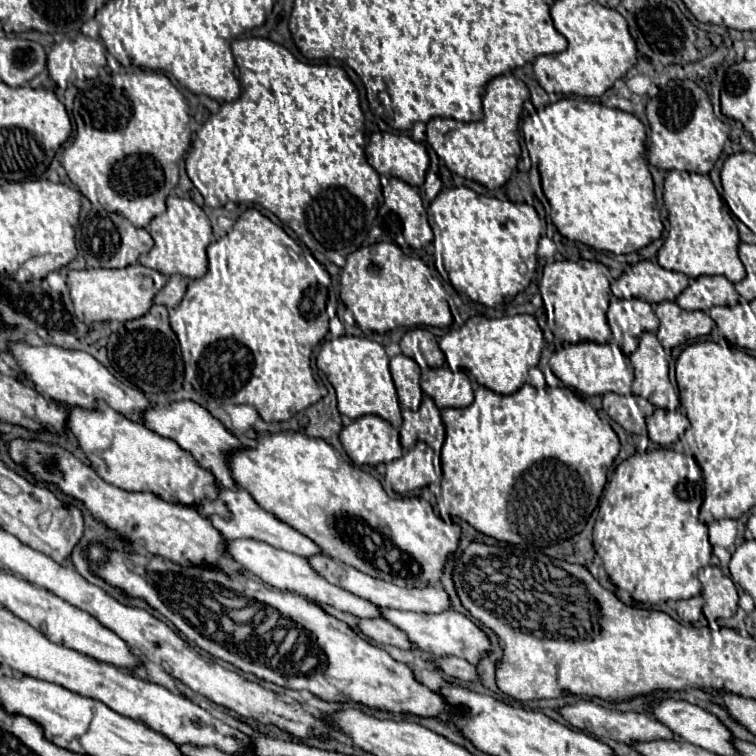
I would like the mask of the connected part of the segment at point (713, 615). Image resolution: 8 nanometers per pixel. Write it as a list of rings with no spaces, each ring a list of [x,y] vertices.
[[[706,566],[698,574],[702,582],[702,598],[704,598],[704,616],[708,627],[717,631],[717,621],[720,618],[730,618],[736,614],[738,608],[738,592],[734,582],[720,572],[716,566]]]

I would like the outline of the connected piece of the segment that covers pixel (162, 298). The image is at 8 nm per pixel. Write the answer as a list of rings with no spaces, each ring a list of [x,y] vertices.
[[[170,276],[166,286],[156,294],[154,298],[154,304],[164,304],[164,306],[178,306],[180,300],[184,298],[184,292],[186,292],[186,286],[188,286],[188,278],[186,276]]]

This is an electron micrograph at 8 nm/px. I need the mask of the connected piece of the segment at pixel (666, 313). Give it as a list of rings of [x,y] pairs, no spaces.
[[[660,302],[656,306],[660,328],[656,332],[660,344],[670,350],[692,338],[710,334],[714,320],[706,312],[682,310],[676,302]]]

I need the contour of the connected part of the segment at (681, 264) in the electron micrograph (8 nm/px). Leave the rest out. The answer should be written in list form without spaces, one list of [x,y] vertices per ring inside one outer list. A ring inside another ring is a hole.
[[[671,170],[664,182],[663,195],[670,232],[658,252],[658,264],[666,270],[684,272],[690,278],[722,274],[734,284],[740,282],[746,276],[746,270],[738,258],[738,228],[709,175]]]

